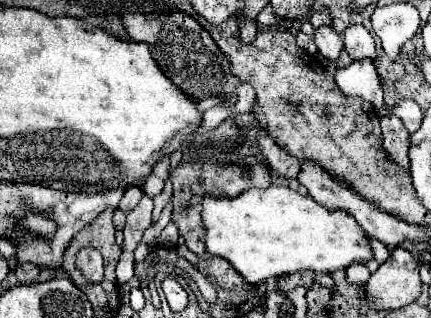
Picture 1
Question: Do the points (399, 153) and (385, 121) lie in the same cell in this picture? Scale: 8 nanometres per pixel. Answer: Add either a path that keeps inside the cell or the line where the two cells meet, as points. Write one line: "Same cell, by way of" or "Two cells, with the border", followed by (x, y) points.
Same cell, by way of (394, 149)

